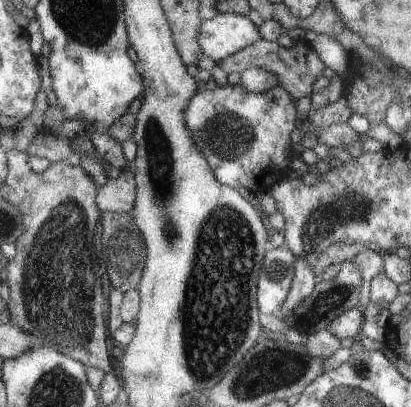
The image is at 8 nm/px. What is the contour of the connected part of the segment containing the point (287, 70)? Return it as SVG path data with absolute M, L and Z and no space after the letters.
M259 38L252 44L245 46L238 52L223 58L216 63L226 75L230 73L242 73L247 68L259 68L268 74L275 76L277 85L295 102L303 97L310 96L314 82L322 76L325 66L311 50L307 42L300 40L293 42L289 48L278 46L275 41L267 41Z

